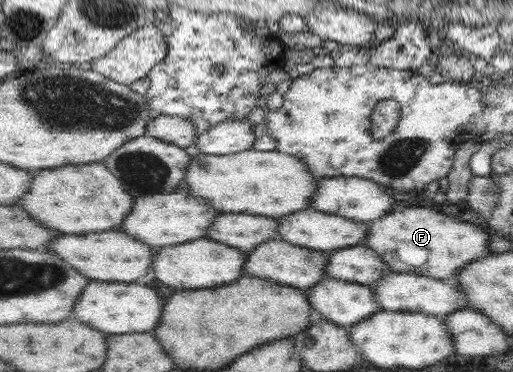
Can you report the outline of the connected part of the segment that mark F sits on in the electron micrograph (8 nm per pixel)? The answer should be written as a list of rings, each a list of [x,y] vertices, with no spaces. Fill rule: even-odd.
[[[410,206],[404,210],[394,209],[384,219],[374,221],[369,225],[369,234],[364,246],[373,248],[389,266],[390,271],[414,273],[447,282],[454,281],[461,273],[461,268],[467,264],[489,255],[488,232],[484,228],[474,226],[474,222],[460,222],[448,214],[422,206]]]

